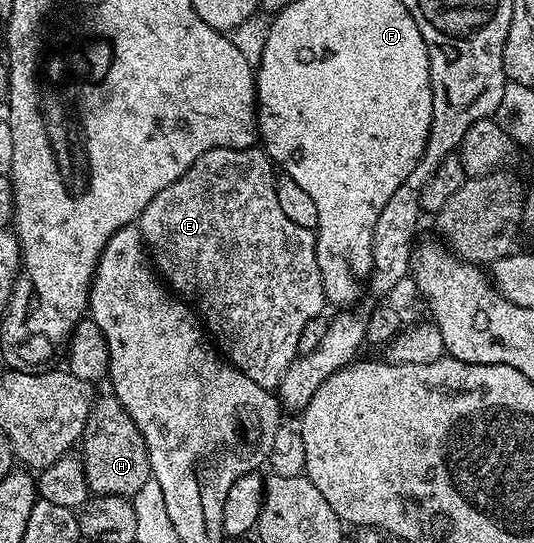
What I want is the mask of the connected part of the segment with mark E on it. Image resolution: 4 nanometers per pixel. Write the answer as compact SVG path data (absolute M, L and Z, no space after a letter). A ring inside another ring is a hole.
M216 148L204 152L180 180L168 184L164 192L160 192L144 208L141 218L136 223L142 232L142 240L146 243L146 249L156 267L157 273L168 283L169 289L175 295L181 296L196 311L203 327L208 331L209 337L216 343L217 349L228 359L230 365L238 367L248 380L260 384L260 388L273 391L278 382L284 376L288 364L298 354L300 344L300 332L304 332L304 324L308 320L319 317L322 309L327 309L326 293L322 283L320 264L316 264L316 234L308 228L300 228L300 224L292 224L284 211L280 209L280 203L276 201L276 167L271 162L265 150L251 148L249 150L237 150L236 148Z

